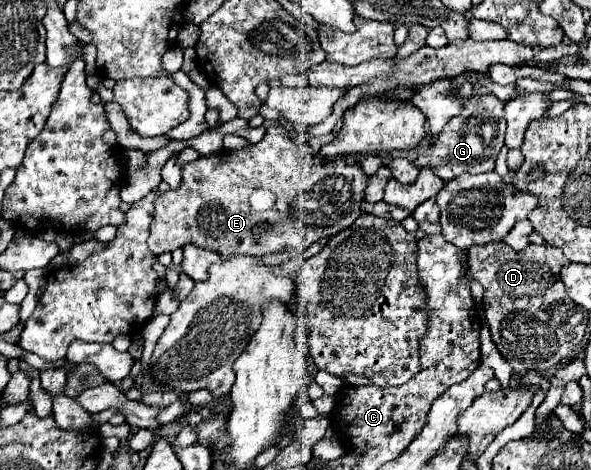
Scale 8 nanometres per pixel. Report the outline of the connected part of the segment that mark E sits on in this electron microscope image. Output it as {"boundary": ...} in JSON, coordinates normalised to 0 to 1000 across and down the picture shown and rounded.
{"boundary":[[[482,266],[455,270],[448,291],[404,321],[371,321],[354,334],[337,334],[333,343],[323,343],[310,355],[310,385],[299,406],[283,406],[276,419],[266,423],[262,432],[262,453],[259,453],[259,474],[255,474],[255,500],[252,500],[252,530],[262,543],[272,543],[279,534],[296,534],[316,517],[327,517],[333,526],[350,526],[357,534],[371,534],[377,547],[391,538],[418,538],[418,543],[455,543],[455,538],[475,538],[475,534],[516,534],[526,517],[533,517],[543,504],[560,504],[580,487],[587,487],[607,457],[611,457],[611,436],[618,423],[618,398],[621,398],[621,372],[601,343],[601,334],[547,334],[547,330],[526,330],[516,317],[506,317],[499,300],[489,287],[489,274]]]}

